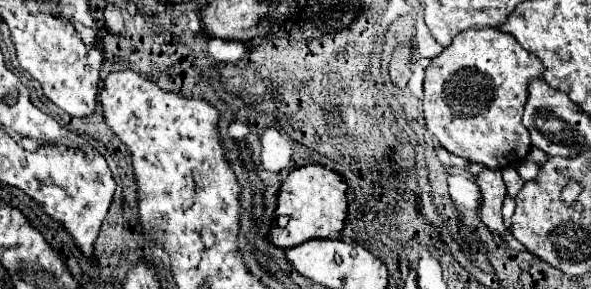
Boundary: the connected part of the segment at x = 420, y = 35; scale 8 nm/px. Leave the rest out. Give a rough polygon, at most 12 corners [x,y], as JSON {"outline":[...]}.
{"outline":[[417,19],[415,43],[421,57],[437,57],[443,51],[429,29]]}

